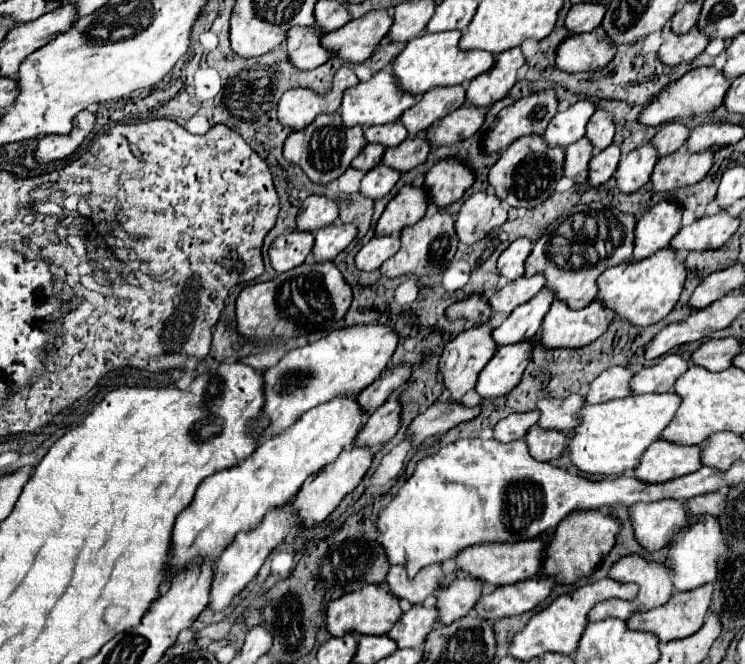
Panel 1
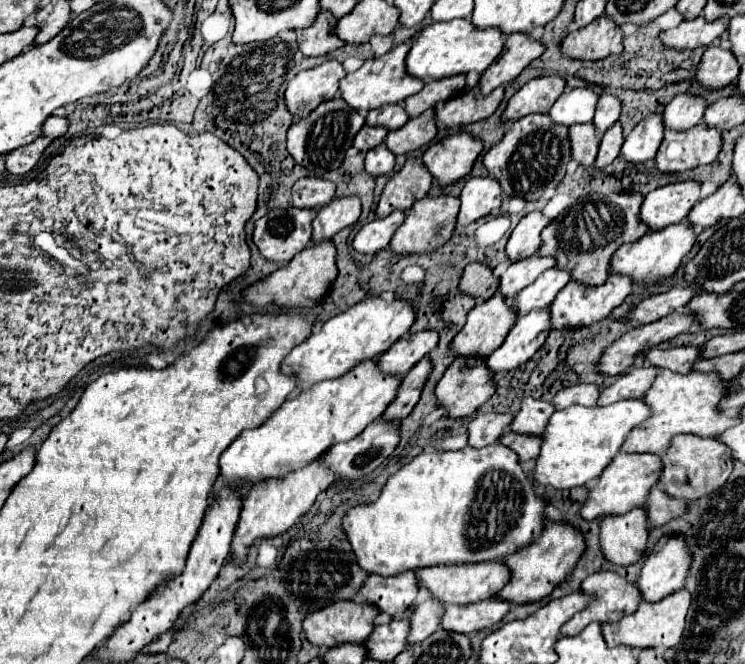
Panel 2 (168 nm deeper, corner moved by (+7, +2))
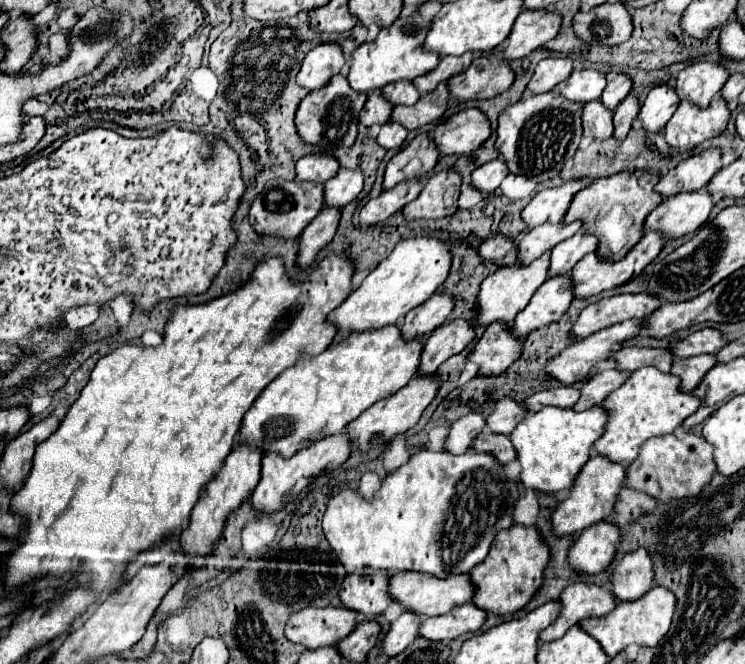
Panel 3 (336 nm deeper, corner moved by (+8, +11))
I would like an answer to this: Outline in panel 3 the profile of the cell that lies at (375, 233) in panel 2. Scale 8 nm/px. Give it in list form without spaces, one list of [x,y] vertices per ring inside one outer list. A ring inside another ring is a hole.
[[[404,180],[390,190],[384,190],[380,196],[370,198],[366,206],[360,210],[360,224],[372,226],[380,220],[386,220],[396,210],[404,208],[410,200],[414,200],[422,192],[420,180]]]

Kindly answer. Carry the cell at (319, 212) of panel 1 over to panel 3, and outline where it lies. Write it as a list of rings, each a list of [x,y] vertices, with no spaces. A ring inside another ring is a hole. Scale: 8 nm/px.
[[[308,154],[296,162],[296,178],[324,184],[338,172],[340,164],[330,154]]]

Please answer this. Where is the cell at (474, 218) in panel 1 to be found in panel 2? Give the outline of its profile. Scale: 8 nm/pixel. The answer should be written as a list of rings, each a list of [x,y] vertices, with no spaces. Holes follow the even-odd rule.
[[[471,177],[461,195],[457,227],[467,227],[481,217],[497,215],[501,207],[501,187],[493,177]]]

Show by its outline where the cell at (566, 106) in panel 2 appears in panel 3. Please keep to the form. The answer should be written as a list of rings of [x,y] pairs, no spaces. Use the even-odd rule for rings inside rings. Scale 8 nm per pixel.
[[[596,68],[574,70],[564,82],[560,82],[554,90],[574,102],[590,102],[602,96],[606,88],[606,74]]]

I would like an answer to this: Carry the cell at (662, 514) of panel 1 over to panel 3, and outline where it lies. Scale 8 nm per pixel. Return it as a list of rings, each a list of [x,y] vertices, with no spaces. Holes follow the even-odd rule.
[[[598,522],[574,538],[568,550],[568,564],[578,574],[606,570],[620,548],[620,530],[610,522]]]

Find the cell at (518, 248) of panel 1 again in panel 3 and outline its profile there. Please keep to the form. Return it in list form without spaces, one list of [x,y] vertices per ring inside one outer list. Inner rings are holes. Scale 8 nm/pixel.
[[[580,178],[580,180],[570,180],[570,182],[564,182],[562,186],[546,188],[542,192],[538,192],[532,198],[532,202],[524,208],[522,220],[526,222],[528,228],[540,226],[544,222],[560,224],[570,208],[572,196],[578,190],[582,190],[584,186],[586,186],[586,178]]]

